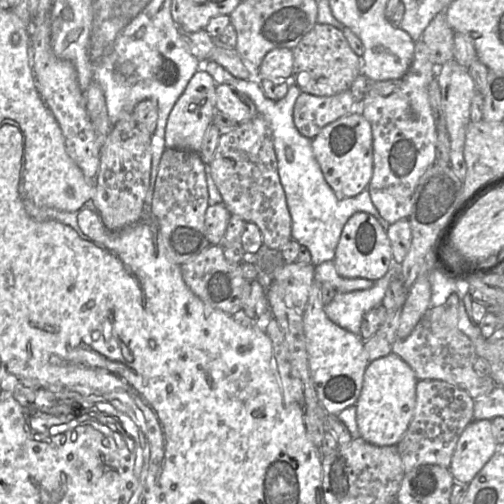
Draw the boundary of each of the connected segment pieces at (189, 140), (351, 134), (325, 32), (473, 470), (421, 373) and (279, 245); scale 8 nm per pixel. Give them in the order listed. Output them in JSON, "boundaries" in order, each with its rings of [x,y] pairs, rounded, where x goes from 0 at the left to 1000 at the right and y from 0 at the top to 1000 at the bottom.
{"boundaries":[[[[393,139],[383,149],[367,181],[335,226],[325,274],[329,294],[363,296],[395,304],[405,266],[431,224],[427,214],[429,171],[431,165],[409,141]]],[[[698,222],[647,248],[617,288],[647,361],[671,391],[700,391],[728,375],[740,345],[740,274],[736,248],[716,224]]],[[[627,46],[579,97],[577,167],[625,190],[659,190],[690,179],[716,145],[716,115],[694,95],[677,60],[653,48]]],[[[937,833],[905,881],[891,933],[905,956],[931,958],[982,901],[986,877],[972,833]]],[[[891,587],[881,603],[853,607],[815,663],[804,673],[786,673],[778,700],[798,710],[821,736],[829,754],[881,754],[921,772],[938,792],[972,780],[986,764],[972,744],[950,744],[938,730],[946,706],[938,679],[909,649],[911,591]]],[[[518,228],[474,244],[462,260],[438,266],[413,337],[431,369],[440,403],[458,427],[470,427],[514,452],[522,486],[556,498],[577,474],[577,431],[552,345],[540,260]]]]}

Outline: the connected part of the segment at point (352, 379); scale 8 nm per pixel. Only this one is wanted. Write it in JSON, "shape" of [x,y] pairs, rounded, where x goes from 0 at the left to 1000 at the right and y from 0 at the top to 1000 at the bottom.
{"shape":[[[621,560],[609,607],[601,619],[603,659],[617,748],[639,806],[653,821],[671,823],[681,812],[706,802],[732,722],[722,675],[661,641],[645,623],[637,563]]]}

